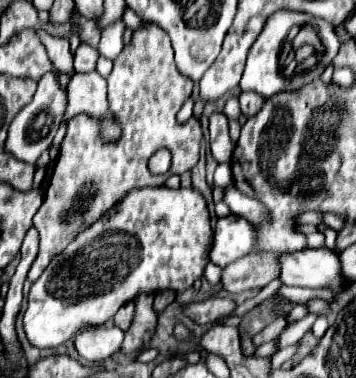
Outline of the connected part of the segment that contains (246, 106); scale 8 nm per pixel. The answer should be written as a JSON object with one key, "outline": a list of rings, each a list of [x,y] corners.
{"outline":[[[242,93],[238,99],[240,99],[242,115],[246,115],[246,117],[256,115],[260,111],[260,105],[264,103],[264,97],[260,97],[258,93]]]}

